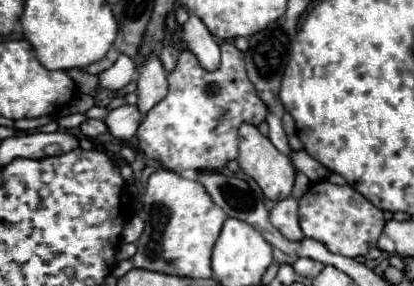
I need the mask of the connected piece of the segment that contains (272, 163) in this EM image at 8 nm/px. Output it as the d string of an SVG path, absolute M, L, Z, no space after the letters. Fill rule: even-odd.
M244 123L240 127L240 155L238 155L238 165L240 169L252 177L262 193L272 199L272 201L282 201L286 197L290 197L292 193L292 185L294 185L294 179L296 179L296 169L292 167L290 159L286 155L282 155L272 143L268 137L264 137L254 125L248 125Z

